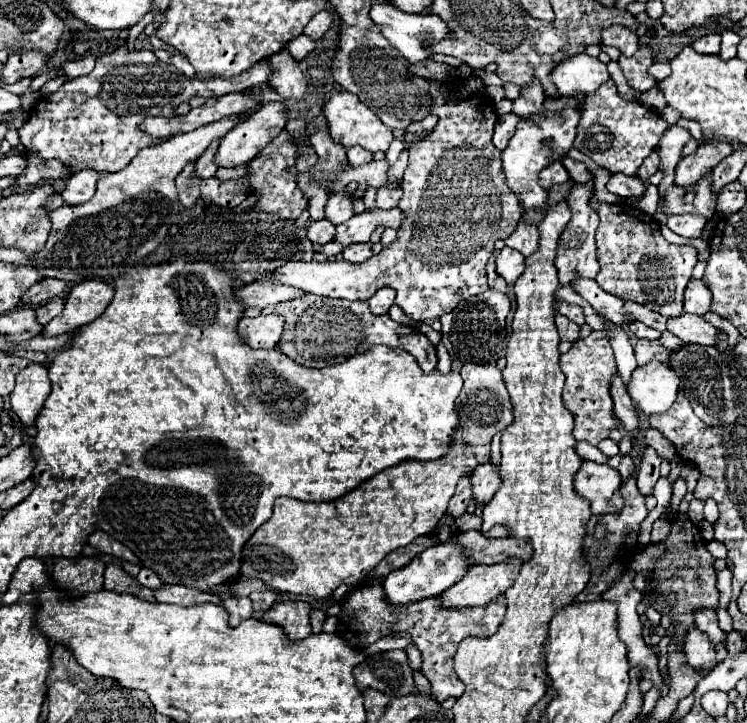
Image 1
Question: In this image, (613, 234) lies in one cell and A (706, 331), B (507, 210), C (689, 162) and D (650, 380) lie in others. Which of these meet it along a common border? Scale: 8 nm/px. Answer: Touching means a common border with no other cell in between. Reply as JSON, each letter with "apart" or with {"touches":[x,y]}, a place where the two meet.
{"A":{"touches":[675,317]},"B":"apart","C":"apart","D":"apart"}

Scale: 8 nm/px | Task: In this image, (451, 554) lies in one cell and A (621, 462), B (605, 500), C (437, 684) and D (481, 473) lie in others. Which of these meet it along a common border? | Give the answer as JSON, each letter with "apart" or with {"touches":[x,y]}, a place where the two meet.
{"A":"apart","B":"apart","C":{"touches":[402,605]},"D":"apart"}

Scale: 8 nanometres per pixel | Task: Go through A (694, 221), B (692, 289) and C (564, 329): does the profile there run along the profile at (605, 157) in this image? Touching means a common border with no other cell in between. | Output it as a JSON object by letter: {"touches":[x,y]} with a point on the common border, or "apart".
{"A":"apart","B":"apart","C":"apart"}

